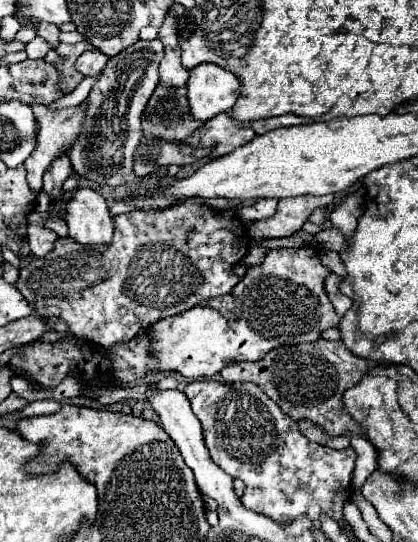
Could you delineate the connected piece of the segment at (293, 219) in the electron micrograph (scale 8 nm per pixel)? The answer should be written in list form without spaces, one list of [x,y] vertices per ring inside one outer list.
[[[334,194],[326,196],[290,196],[278,202],[278,210],[272,218],[254,222],[250,226],[250,238],[282,238],[292,236],[304,224],[312,210],[320,206],[328,206],[336,200]]]

